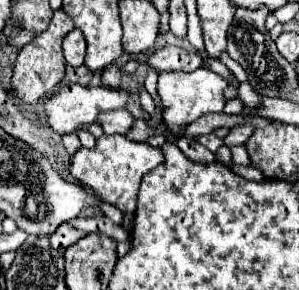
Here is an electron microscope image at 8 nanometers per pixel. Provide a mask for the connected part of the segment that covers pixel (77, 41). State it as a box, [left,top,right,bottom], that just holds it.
[64,28,86,66]

